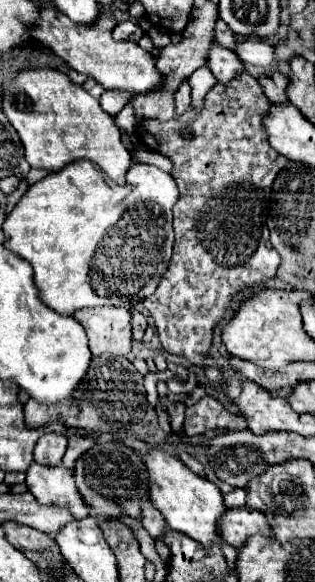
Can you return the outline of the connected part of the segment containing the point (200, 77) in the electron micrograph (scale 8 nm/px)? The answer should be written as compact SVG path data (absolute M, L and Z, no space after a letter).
M203 65L201 69L197 69L187 81L191 85L191 105L193 107L201 107L203 105L203 97L217 83L217 79L213 77L213 73L209 73L207 65Z

